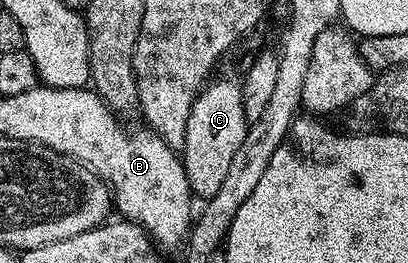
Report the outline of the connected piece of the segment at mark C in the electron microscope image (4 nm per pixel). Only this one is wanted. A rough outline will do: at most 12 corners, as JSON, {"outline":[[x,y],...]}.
{"outline":[[211,79],[180,150],[191,193],[212,197],[248,127],[241,83]]}

